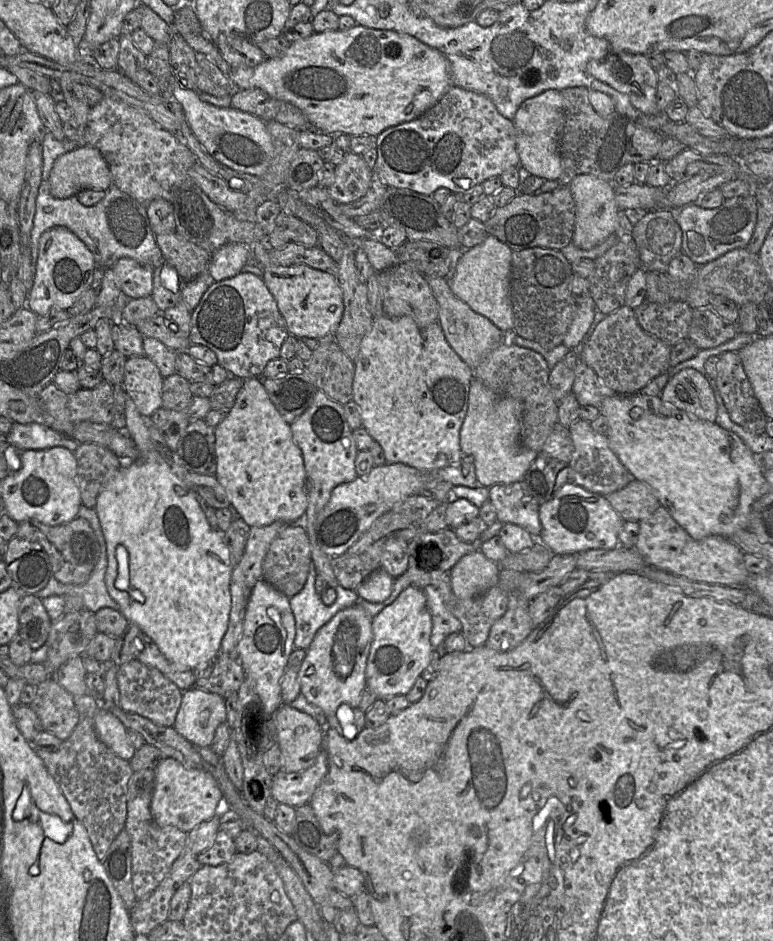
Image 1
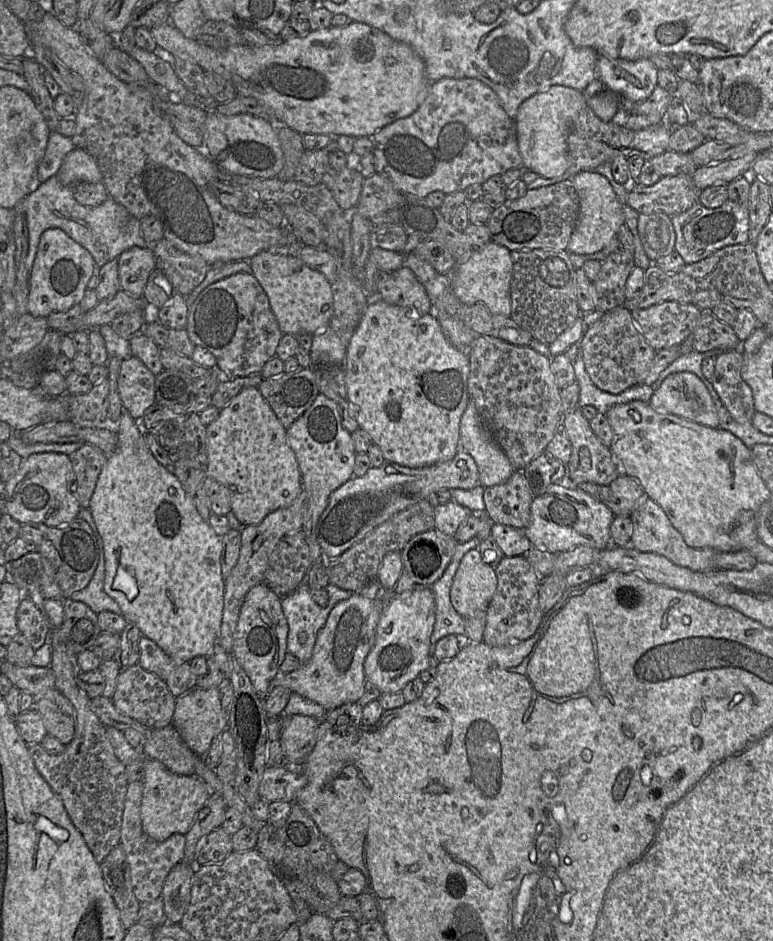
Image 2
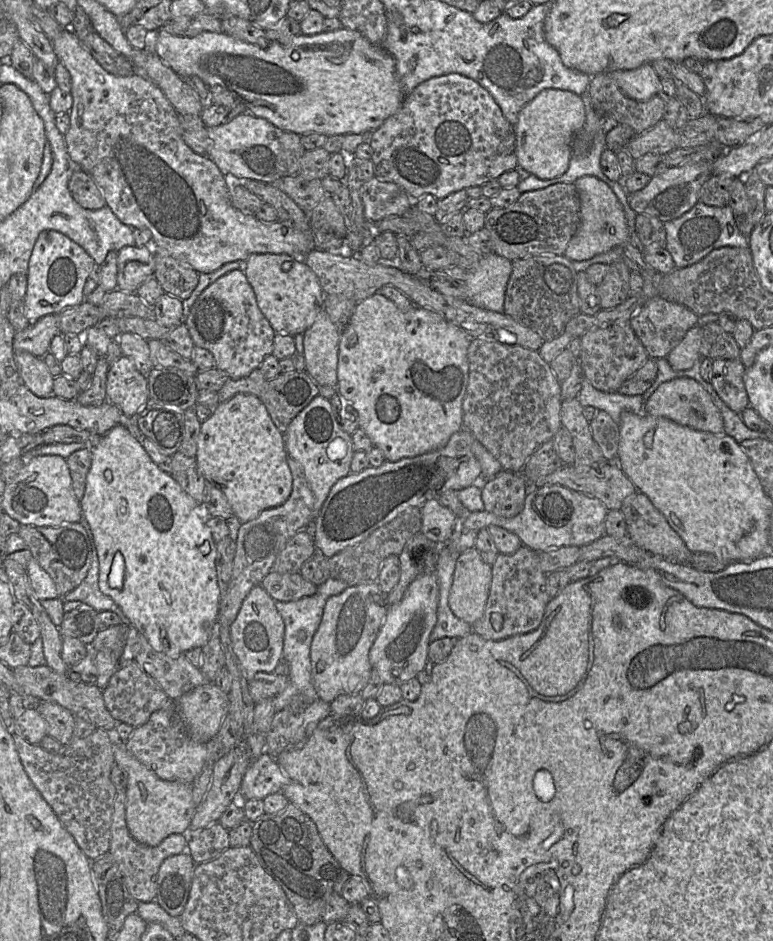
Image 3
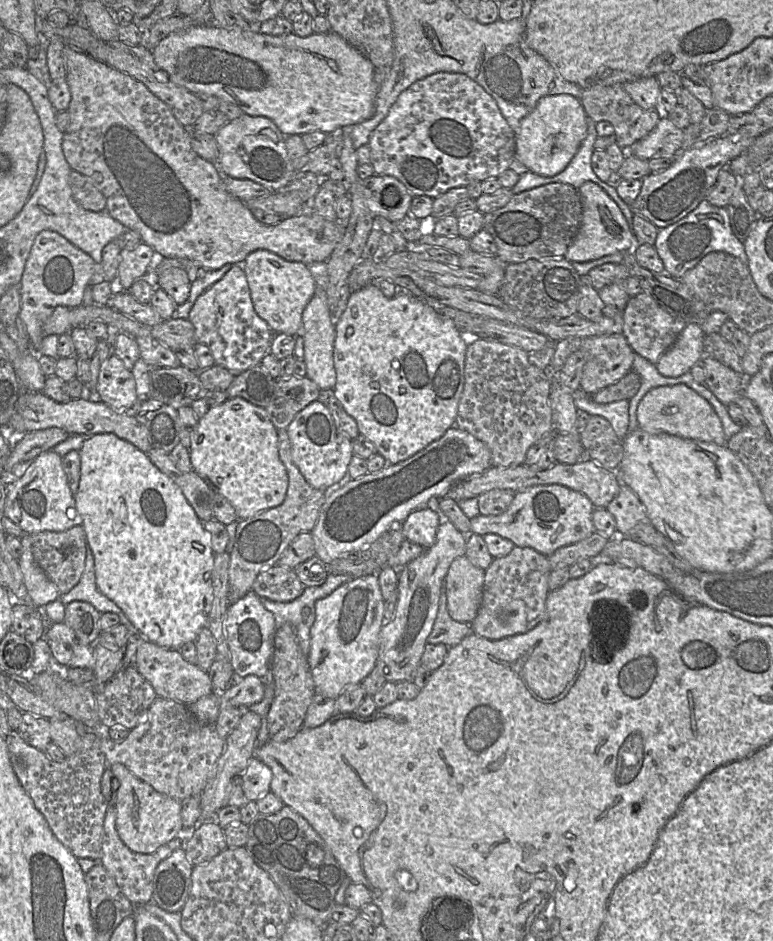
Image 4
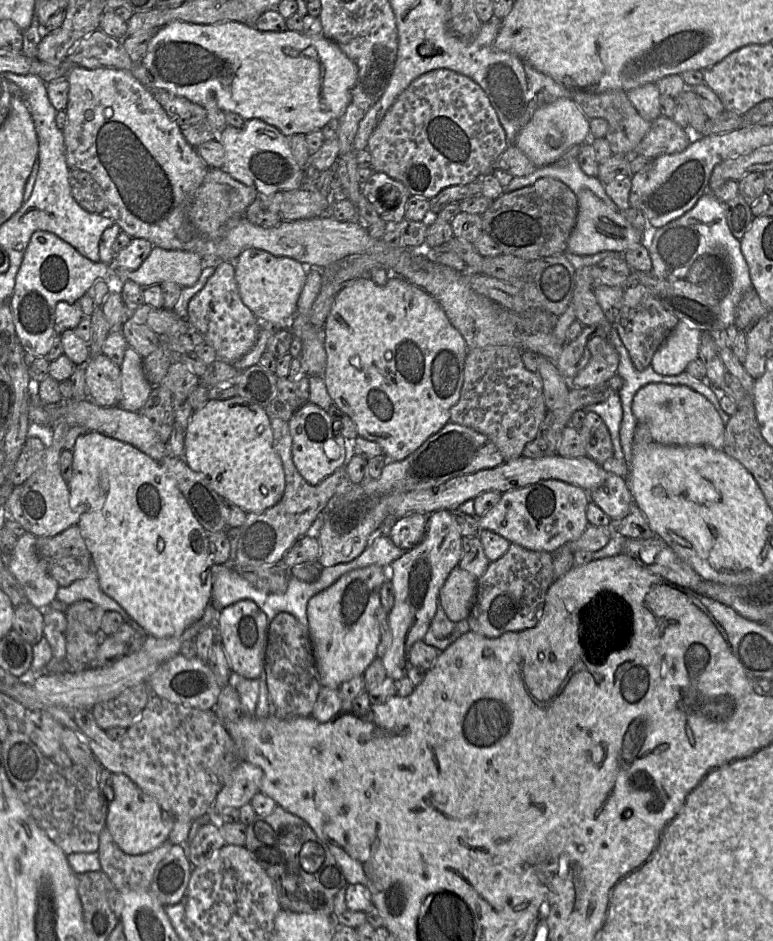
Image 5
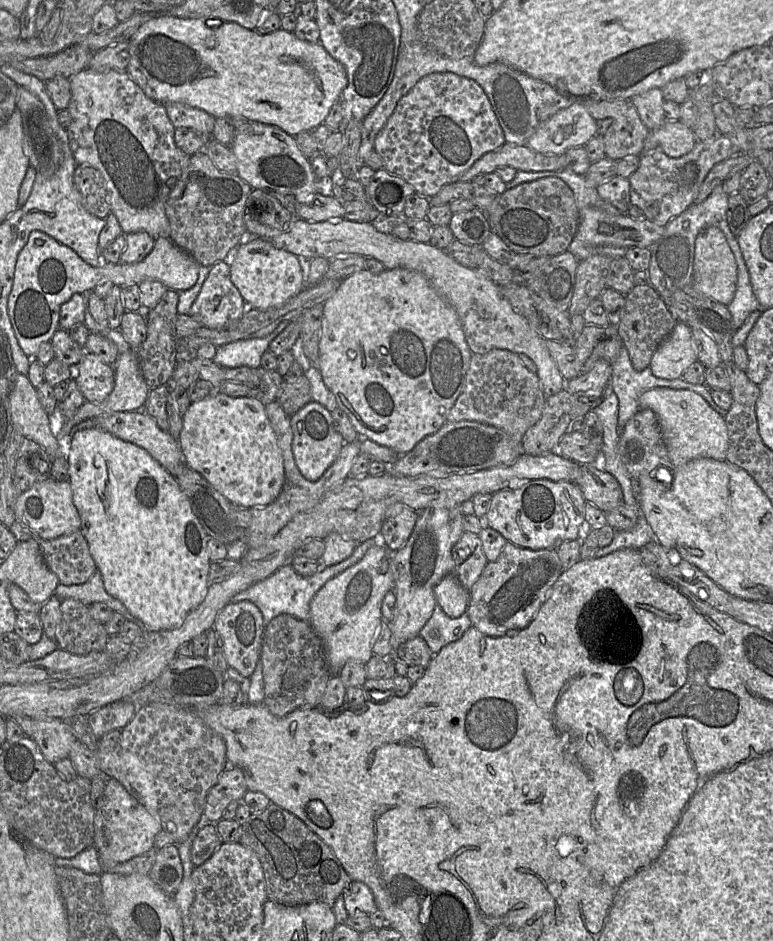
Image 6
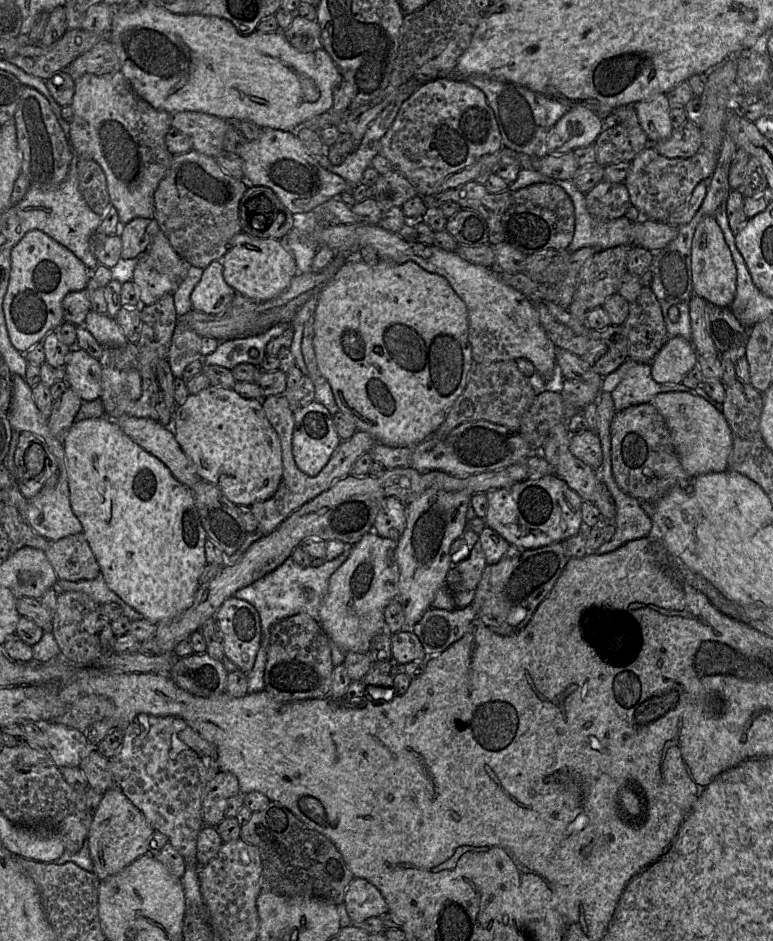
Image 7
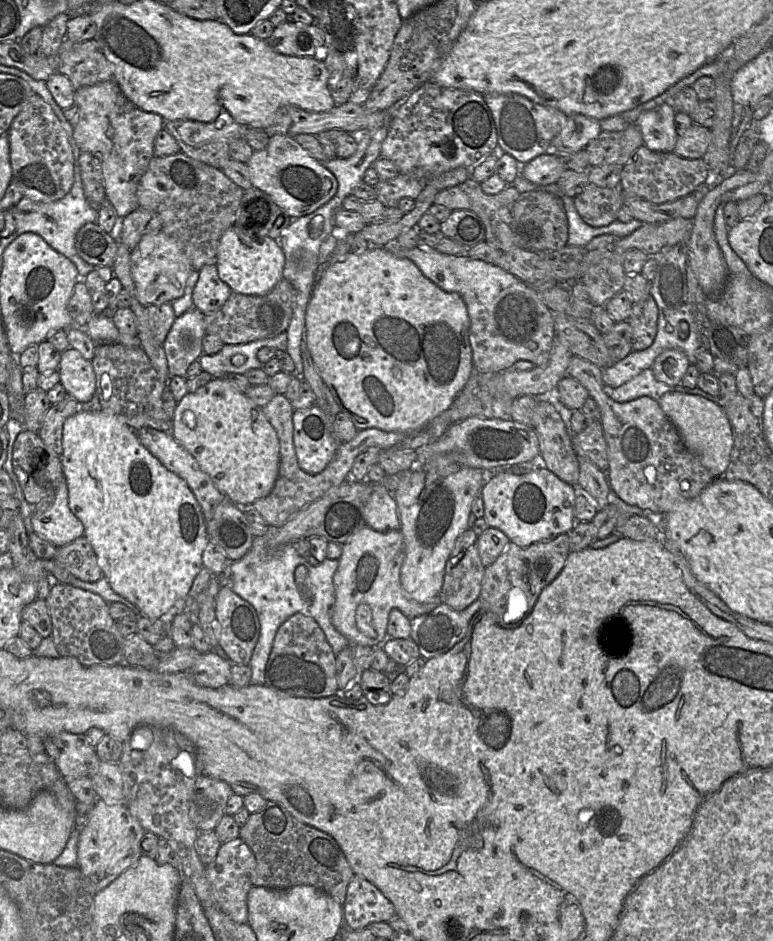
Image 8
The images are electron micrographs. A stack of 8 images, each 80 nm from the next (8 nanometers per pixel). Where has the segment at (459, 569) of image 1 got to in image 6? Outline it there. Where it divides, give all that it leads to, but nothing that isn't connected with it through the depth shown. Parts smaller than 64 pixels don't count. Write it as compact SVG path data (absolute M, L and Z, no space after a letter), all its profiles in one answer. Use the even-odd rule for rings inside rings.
M453 573L444 576L434 587L437 604L444 613L458 618L467 612L470 592L464 588Z

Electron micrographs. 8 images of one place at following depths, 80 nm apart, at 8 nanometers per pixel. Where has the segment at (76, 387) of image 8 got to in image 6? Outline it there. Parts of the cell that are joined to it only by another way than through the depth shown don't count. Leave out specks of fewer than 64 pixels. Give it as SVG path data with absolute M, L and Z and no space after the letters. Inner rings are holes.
M85 352L74 367L74 375L85 400L91 403L105 401L115 387L114 366L105 363L99 356Z

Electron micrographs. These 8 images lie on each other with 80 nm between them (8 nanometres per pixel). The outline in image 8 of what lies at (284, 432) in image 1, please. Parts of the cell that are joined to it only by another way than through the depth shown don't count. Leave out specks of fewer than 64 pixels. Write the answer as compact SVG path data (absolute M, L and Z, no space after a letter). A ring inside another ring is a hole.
M213 378L178 402L171 434L193 455L226 498L239 507L251 506L272 491L280 464L277 433L262 407L224 379Z

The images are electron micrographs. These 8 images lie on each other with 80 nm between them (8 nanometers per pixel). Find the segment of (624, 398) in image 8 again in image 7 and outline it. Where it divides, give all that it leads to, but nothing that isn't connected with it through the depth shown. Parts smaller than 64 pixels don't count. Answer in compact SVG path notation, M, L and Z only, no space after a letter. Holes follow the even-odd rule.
M636 363L625 374L617 387L611 392L615 411L620 412L630 406L648 403L659 394L672 391L685 391L699 395L722 412L722 404L714 401L702 386L689 388L684 384L660 384L651 374L651 364Z

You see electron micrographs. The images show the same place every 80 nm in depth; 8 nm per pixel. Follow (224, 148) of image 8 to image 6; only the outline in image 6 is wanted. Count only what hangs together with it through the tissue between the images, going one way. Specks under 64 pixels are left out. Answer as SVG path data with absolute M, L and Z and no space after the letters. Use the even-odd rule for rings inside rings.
M166 102L163 105L175 128L192 128L212 135L216 119L213 115L181 102Z

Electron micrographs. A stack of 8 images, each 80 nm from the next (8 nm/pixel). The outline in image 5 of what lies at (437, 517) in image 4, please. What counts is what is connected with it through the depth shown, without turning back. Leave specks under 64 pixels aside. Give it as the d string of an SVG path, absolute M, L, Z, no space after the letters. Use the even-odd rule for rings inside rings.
M408 513L391 527L388 536L399 548L407 551L418 544L425 532L429 514Z

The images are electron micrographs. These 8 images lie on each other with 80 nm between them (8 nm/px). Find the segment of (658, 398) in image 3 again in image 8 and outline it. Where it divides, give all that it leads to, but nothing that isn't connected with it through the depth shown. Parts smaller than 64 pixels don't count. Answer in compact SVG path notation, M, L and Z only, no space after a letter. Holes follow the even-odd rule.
M681 392L666 393L662 395L657 402L677 429L686 449L699 459L700 463L714 478L723 478L730 461L730 454L733 446L731 426L724 409L712 400L705 399L699 395Z

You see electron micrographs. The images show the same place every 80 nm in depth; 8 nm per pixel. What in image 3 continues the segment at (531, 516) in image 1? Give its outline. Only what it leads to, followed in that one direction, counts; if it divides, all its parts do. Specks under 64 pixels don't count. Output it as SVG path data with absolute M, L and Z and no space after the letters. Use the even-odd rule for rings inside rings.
M501 471L492 480L482 482L484 510L502 518L513 518L524 506L525 480L520 473Z

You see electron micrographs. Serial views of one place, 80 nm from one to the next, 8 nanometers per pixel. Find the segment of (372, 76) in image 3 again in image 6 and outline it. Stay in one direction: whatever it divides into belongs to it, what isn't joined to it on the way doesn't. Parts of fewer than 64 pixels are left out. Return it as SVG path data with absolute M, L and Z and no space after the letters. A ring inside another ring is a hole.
M158 13L144 24L128 39L130 60L126 72L130 78L145 92L145 94L160 103L181 102L192 107L200 108L215 118L244 116L250 121L275 125L291 136L302 131L313 131L323 124L332 105L341 98L342 91L347 86L347 75L343 65L333 58L321 43L311 43L301 40L291 31L280 28L263 34L256 29L247 29L236 22L223 21L220 25L210 27L203 18L180 18L169 13Z

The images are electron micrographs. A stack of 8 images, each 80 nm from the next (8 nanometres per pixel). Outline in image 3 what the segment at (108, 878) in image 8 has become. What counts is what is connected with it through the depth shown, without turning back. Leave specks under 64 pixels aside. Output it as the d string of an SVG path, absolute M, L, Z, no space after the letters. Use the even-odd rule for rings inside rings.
M115 738L113 754L115 765L127 773L125 814L131 836L139 843L154 847L172 834L187 834L197 809L192 798L192 784L160 779Z

